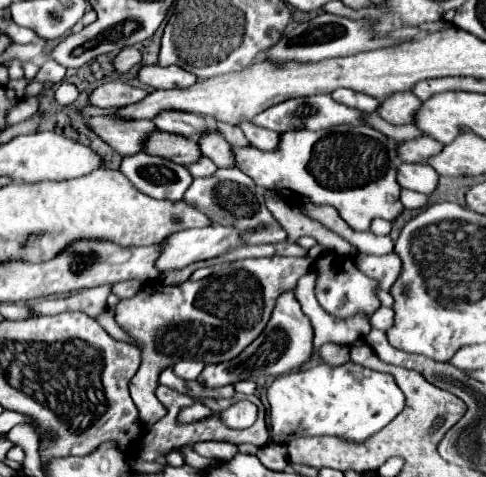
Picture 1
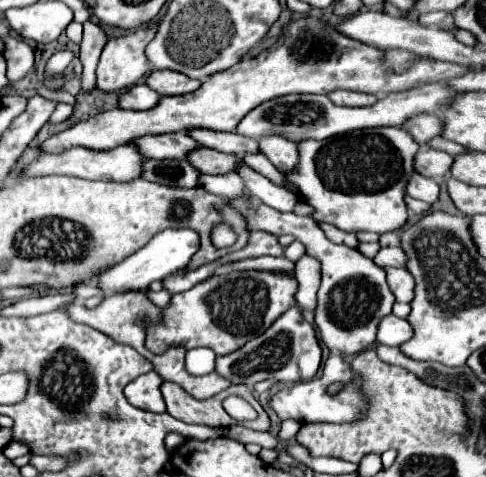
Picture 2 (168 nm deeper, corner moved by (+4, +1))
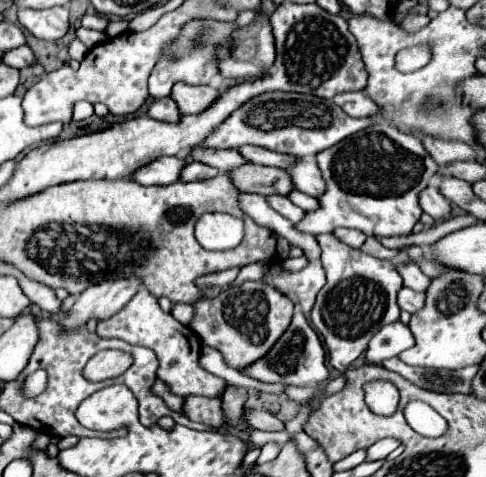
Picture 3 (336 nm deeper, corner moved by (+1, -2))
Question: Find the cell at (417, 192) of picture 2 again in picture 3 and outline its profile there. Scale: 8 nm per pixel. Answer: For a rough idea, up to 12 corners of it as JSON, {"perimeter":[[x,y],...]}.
{"perimeter":[[435,186],[421,192],[419,204],[433,220],[451,214],[451,202]]}

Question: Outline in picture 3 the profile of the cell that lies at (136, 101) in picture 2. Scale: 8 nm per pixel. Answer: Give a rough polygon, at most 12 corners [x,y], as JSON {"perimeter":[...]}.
{"perimeter":[[173,98],[151,102],[147,114],[155,120],[181,120]]}

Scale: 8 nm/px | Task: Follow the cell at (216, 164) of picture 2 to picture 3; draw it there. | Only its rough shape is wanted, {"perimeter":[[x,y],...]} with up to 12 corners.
{"perimeter":[[247,164],[233,170],[243,192],[289,196],[291,176],[281,168]]}

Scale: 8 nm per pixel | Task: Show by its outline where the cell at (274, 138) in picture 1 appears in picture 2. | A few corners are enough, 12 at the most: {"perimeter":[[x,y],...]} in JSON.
{"perimeter":[[258,137],[258,147],[282,173],[296,165],[296,143]]}

